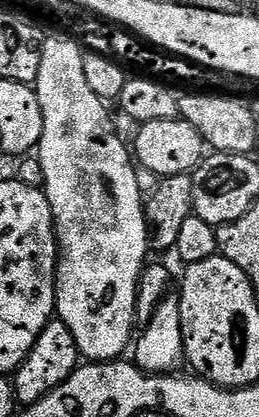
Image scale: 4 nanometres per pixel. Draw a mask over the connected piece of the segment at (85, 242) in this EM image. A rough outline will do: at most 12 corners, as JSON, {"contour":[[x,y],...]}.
{"contour":[[42,41],[37,158],[55,311],[87,362],[133,344],[145,195],[85,79]]}

